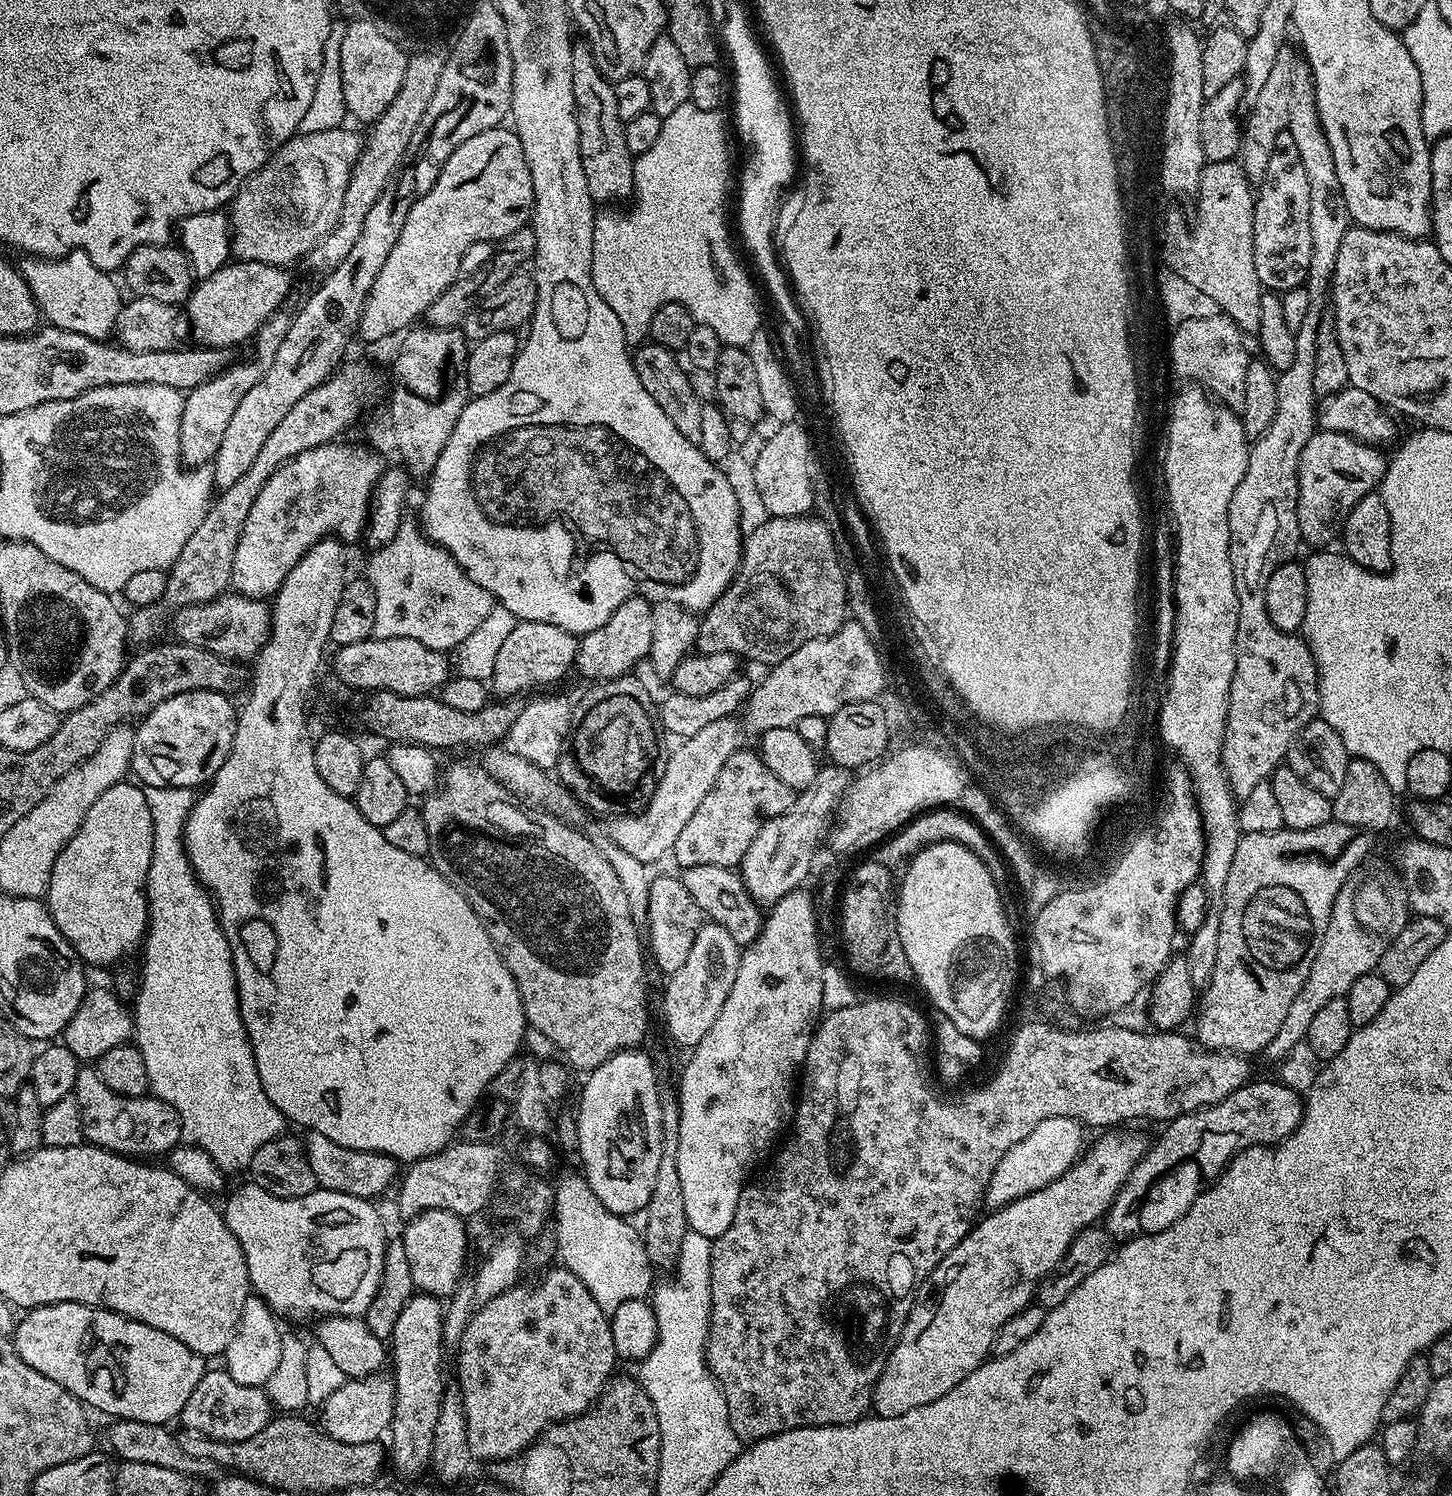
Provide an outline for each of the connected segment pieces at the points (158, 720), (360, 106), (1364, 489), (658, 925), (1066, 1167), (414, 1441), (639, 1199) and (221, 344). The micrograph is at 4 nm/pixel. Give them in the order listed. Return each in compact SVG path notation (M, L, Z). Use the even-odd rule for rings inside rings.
M190 690L186 694L174 694L174 698L166 698L166 702L159 704L153 712L148 713L139 721L134 738L131 775L141 785L150 788L196 790L211 782L217 770L222 766L222 762L226 762L236 733L238 708L228 700L231 699L225 693L210 690Z
M356 24L345 28L340 47L340 65L342 66L342 95L346 98L348 116L351 119L371 122L377 120L394 102L394 94L402 86L402 74L405 70L400 52L379 36L370 24Z
M1313 432L1310 442L1302 446L1302 454L1298 462L1298 530L1300 539L1305 545L1313 544L1316 550L1323 549L1331 540L1339 541L1344 531L1344 523L1355 506L1367 492L1377 491L1378 485L1384 478L1386 456L1383 456L1379 447L1364 444L1352 436L1341 432Z
M679 875L651 877L652 885L649 888L649 910L646 923L646 948L650 953L650 960L664 971L671 974L685 964L694 944L694 934L700 929L702 913L698 902L690 898L686 886ZM648 929L648 932L647 932Z
M1073 1116L1046 1118L1046 1122L1038 1122L1018 1146L1006 1150L986 1186L983 1203L989 1204L987 1207L992 1210L1005 1208L1010 1202L1034 1194L1034 1190L1042 1190L1042 1186L1050 1186L1050 1182L1062 1178L1062 1174L1069 1172L1085 1151L1084 1132L1085 1125Z
M413 1294L402 1306L402 1315L394 1326L394 1334L390 1341L390 1375L396 1386L396 1401L392 1415L392 1448L390 1444L390 1464L396 1467L396 1472L406 1479L412 1480L425 1471L429 1471L434 1450L434 1426L438 1422L438 1414L442 1410L442 1398L446 1381L444 1381L444 1347L443 1320L445 1305L435 1296Z
M629 1050L619 1052L602 1066L592 1069L591 1073L596 1075L596 1096L578 1096L578 1100L584 1103L584 1148L608 1148L608 1184L624 1184L624 1217L632 1218L643 1213L650 1202L650 1194L654 1190L654 1177L658 1174L658 1158L662 1158L662 1126L660 1125L660 1107L658 1106L658 1069L651 1055L647 1056L644 1050Z
M236 260L225 264L223 268L214 270L214 274L203 277L193 287L192 295L186 301L186 320L190 325L190 336L196 339L193 341L206 348L226 348L229 350L235 349L235 344L240 344L243 340L251 341L255 337L256 331L275 312L281 311L285 307L284 299L287 298L288 291L292 288L292 280L284 272L287 271L279 264Z

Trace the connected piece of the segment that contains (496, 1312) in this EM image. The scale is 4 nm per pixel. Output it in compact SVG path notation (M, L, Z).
M563 1266L551 1268L547 1269L549 1272L537 1284L520 1284L517 1288L508 1286L504 1293L481 1303L471 1313L469 1324L460 1339L460 1347L455 1353L455 1356L457 1355L456 1376L460 1379L458 1381L460 1393L464 1395L464 1413L466 1414L466 1426L470 1438L470 1450L477 1461L508 1462L511 1461L512 1457L527 1452L536 1443L536 1439L552 1424L571 1420L572 1417L581 1416L583 1412L589 1411L613 1379L614 1373L612 1371L618 1364L618 1357L614 1346L614 1338L611 1336L609 1317L594 1302L594 1298L590 1296L590 1290L583 1285L582 1279L578 1278L577 1274Z

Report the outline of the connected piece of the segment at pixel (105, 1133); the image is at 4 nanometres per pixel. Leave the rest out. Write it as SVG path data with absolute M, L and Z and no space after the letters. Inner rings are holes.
M81 1067L76 1076L74 1095L78 1102L78 1110L82 1110L84 1139L89 1144L105 1148L107 1152L121 1153L129 1158L156 1158L152 1156L160 1156L163 1152L168 1151L171 1153L181 1143L180 1119L178 1110L174 1110L174 1106L170 1106L165 1100L160 1100L151 1094L146 1096L118 1094L114 1090L110 1090L110 1086L106 1086L106 1082L102 1082L100 1073L96 1071L95 1067Z

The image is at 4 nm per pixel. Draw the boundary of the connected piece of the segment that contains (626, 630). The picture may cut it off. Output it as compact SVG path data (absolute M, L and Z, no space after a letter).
M632 596L598 630L590 630L579 637L576 646L575 671L581 672L588 682L616 680L633 671L639 660L643 661L652 641L652 604L643 596Z

